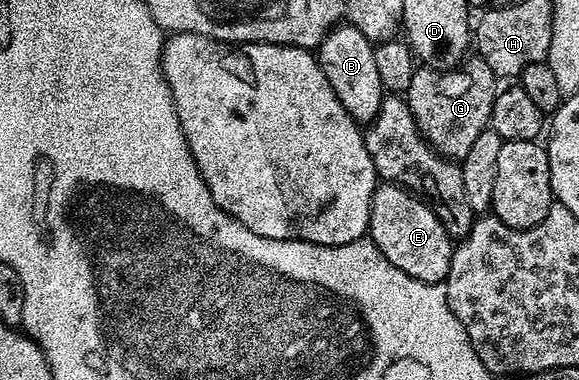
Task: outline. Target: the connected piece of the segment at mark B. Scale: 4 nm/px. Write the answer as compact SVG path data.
M341 23L329 29L324 36L324 42L318 50L318 60L324 66L330 87L334 87L334 95L338 95L338 103L346 107L357 123L371 123L386 96L382 79L378 79L378 66L374 64L373 42L368 41L358 27Z

